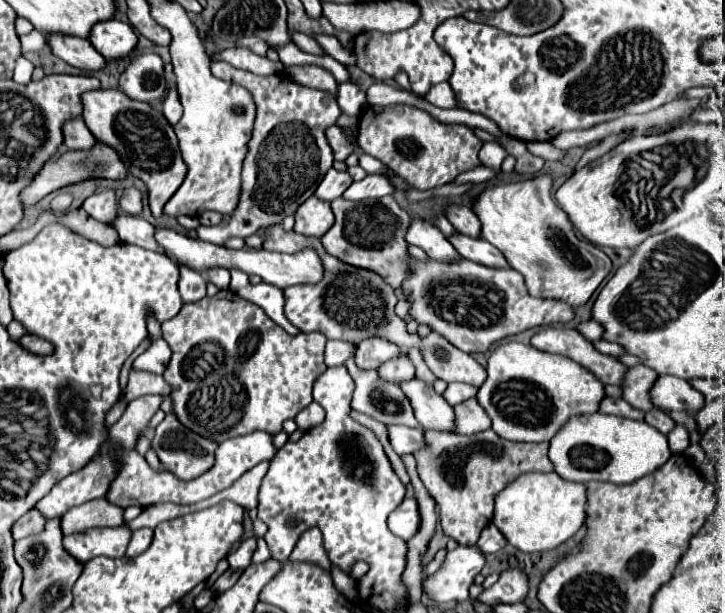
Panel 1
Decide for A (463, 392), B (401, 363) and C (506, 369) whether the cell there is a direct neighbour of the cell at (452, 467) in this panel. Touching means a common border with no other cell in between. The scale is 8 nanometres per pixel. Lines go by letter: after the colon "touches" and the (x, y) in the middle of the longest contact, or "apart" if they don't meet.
A: apart
B: apart
C: touches (516, 442)

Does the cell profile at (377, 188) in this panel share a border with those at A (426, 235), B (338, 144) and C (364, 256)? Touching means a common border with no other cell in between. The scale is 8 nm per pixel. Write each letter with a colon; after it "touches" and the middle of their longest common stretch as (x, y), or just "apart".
A: apart
B: apart
C: touches (367, 200)

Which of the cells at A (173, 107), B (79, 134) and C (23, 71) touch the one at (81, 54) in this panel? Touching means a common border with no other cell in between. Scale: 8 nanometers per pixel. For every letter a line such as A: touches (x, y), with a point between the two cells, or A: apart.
A: apart
B: apart
C: apart

